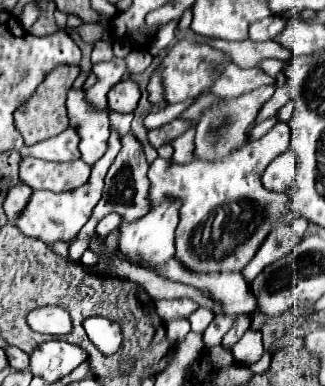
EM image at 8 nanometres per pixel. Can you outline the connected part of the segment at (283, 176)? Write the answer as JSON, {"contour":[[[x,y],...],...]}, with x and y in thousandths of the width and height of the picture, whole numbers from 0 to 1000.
{"contour":[[[898,332],[892,334],[895,386],[837,415],[837,425],[806,451],[806,472],[831,497],[880,497],[911,482],[911,389],[898,378]]]}

